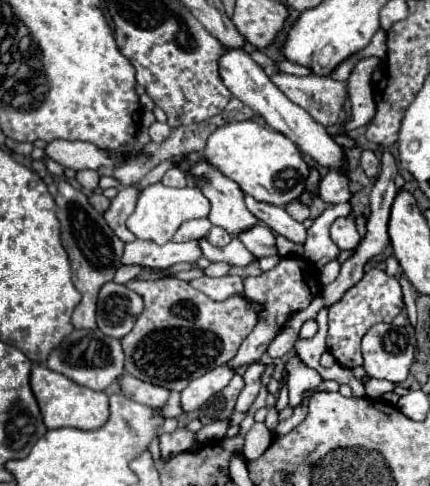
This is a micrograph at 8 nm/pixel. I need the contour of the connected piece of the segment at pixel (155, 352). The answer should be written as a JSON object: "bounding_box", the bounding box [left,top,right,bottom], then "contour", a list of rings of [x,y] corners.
{"bounding_box":[121,278,263,392],"contour":[[[177,278],[149,282],[131,280],[127,282],[127,288],[143,298],[145,310],[137,318],[135,328],[121,338],[125,372],[143,382],[175,392],[181,392],[191,380],[203,376],[215,366],[227,364],[255,328],[259,312],[263,310],[257,302],[239,294],[233,294],[231,300],[215,302],[203,292],[191,288],[189,282]]]}

